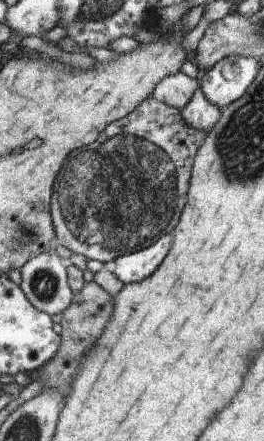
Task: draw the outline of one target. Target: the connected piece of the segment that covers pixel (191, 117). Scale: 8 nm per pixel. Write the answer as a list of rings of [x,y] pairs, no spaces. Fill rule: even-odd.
[[[197,87],[189,102],[180,110],[185,122],[206,133],[219,120],[220,109],[205,99],[201,89]]]

